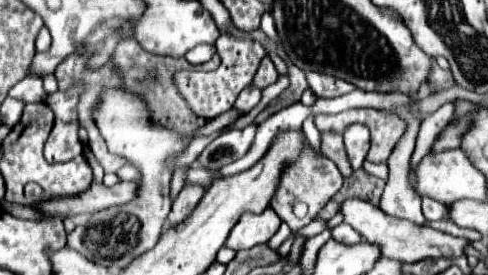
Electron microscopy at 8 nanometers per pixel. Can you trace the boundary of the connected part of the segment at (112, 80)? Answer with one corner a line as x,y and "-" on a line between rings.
103,22
97,30
93,30
89,34
89,38
85,40
85,52
83,54
71,54
69,58
65,58
65,62
61,62
61,66
57,66
55,70
55,78
59,82
59,90
67,90
73,80
81,80
85,78
87,84
95,84
95,88
87,88
87,92
81,96
81,106
79,106
79,114
81,114
81,126
87,128
89,132
89,148
91,152
95,154
95,158
101,162
101,166
105,168
105,172
117,172
121,166
127,164
125,158
117,156
117,154
111,154
107,150
107,144
105,140
101,138
99,134
99,128
93,120
93,110
101,98
101,94
105,90
125,90
129,94
139,94
143,98
143,102
147,104
147,110
153,118
153,124
159,126
159,128
167,128
167,130
173,130
181,136
193,136
199,128
203,128
207,124
205,118
197,116
189,104
185,102
185,98
181,96
181,92
177,90
177,84
175,84
175,72
179,70
191,70
191,68
197,68
197,70
215,70
219,64
221,64
221,58
219,54
215,54
209,62
205,64
199,64
199,66
193,66
189,64
185,58
169,58
169,56
157,56
157,54
149,54
147,50
143,50
135,38
121,38
115,46
115,50
111,52
109,60
101,66
101,68
89,68
89,60
93,58
93,54
97,52
97,44
101,44
103,40
107,40
109,36
113,36
117,32
117,26
109,26
107,22

